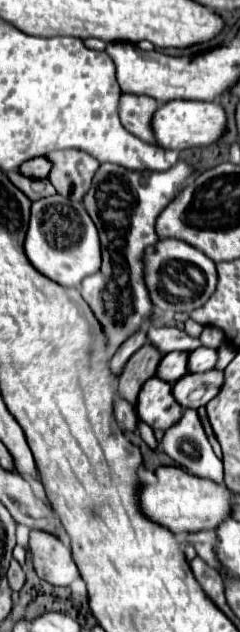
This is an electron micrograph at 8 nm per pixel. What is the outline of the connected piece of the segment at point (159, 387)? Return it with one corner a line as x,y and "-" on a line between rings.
157,376
149,378
137,396
137,414
153,430
167,430
181,418
181,406
171,394
171,386

